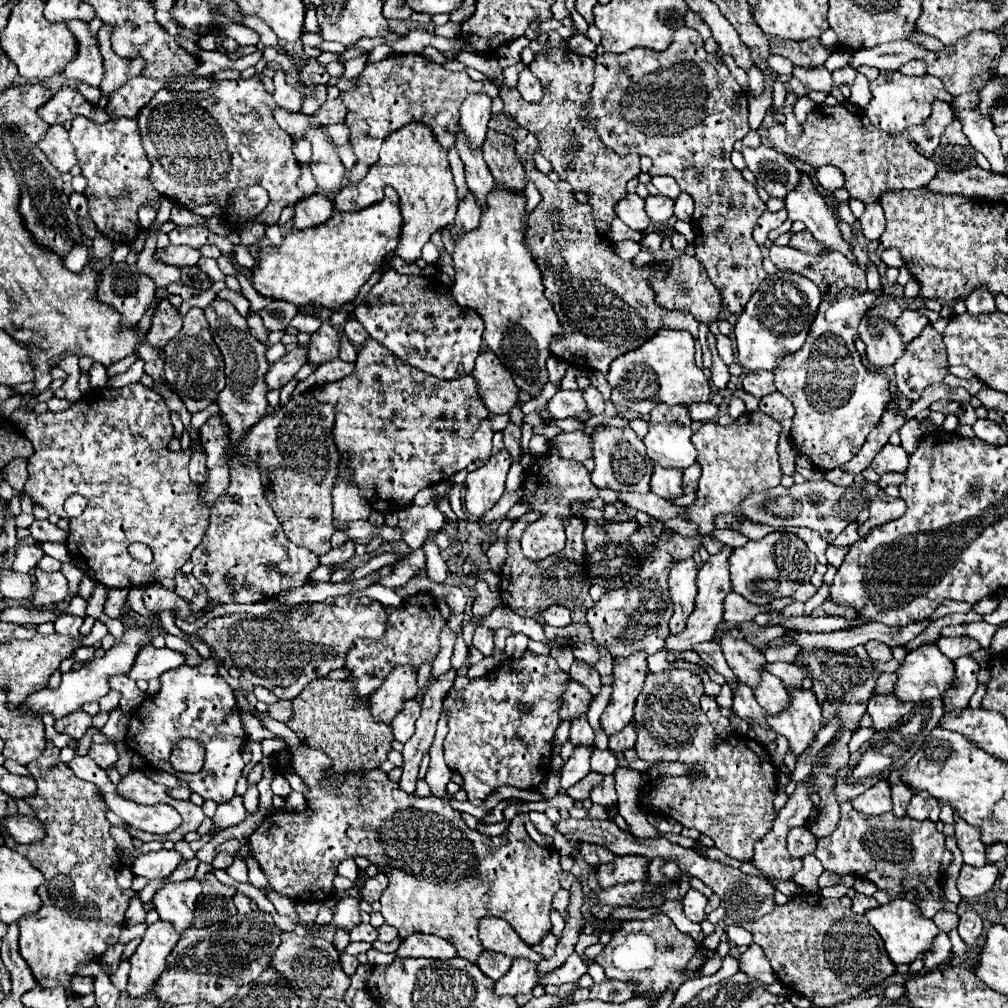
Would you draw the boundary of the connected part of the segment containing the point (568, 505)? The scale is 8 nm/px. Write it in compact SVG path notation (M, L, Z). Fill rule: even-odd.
M550 447L550 451L544 457L534 459L530 469L524 471L524 495L518 499L518 503L528 503L532 511L540 513L538 521L530 523L528 529L522 535L522 551L528 559L544 559L548 555L554 555L564 549L564 519L580 517L586 519L582 513L588 509L586 503L598 497L598 489L590 481L590 473L584 469L580 461L574 459L562 459L556 447Z

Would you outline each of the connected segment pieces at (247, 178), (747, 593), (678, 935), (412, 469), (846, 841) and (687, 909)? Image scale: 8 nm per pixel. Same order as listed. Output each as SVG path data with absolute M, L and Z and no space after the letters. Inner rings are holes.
M258 75L240 81L218 80L214 89L202 93L160 89L136 119L152 165L152 175L148 173L152 189L188 209L218 203L226 211L228 193L234 187L262 185L270 195L270 205L256 221L278 223L282 209L298 203L306 193L298 187L302 173L292 153L294 141L274 121L274 107L274 97L266 93Z
M776 531L766 535L760 541L748 541L744 547L738 547L728 557L732 591L744 595L752 603L770 603L780 597L788 597L796 591L800 583L808 581L808 571L814 571L816 559L810 549L794 533ZM806 571L806 575L802 573Z
M654 915L644 921L624 921L622 927L612 935L610 943L596 957L596 963L604 967L604 973L608 979L632 983L634 997L650 997L652 1007L656 1007L658 999L668 989L672 989L676 993L676 989L684 981L696 977L698 969L690 975L686 975L686 971L688 971L690 959L702 957L698 953L700 947L704 947L704 945L694 941L690 935L678 931L670 917Z
M366 341L366 345L360 347L358 353L358 367L354 369L352 375L336 381L336 383L324 383L320 387L312 387L308 391L308 395L320 403L332 403L334 405L334 443L342 455L340 465L346 461L346 465L352 469L352 483L358 487L360 495L364 497L364 501L370 503L372 509L378 509L380 513L392 513L392 511L400 511L408 505L412 505L414 495L424 489L424 487L432 487L440 481L448 481L454 473L458 473L460 469L466 469L468 465L472 465L476 459L488 459L492 455L492 427L488 421L488 409L484 409L484 403L480 401L480 397L476 397L476 381L472 381L472 377L462 377L460 381L440 381L436 377L428 377L428 373L420 373L418 369L412 369L410 365L404 365L404 361L400 361L398 357L392 357L392 353L388 353L388 349L384 349L382 345L376 345L376 341Z
M850 801L840 805L840 815L836 831L830 837L818 839L818 849L814 853L828 873L836 873L838 877L858 875L868 879L878 889L886 891L890 901L904 897L908 891L918 891L916 905L930 919L945 908L938 893L941 893L939 889L942 889L940 885L946 869L952 863L952 853L946 847L946 837L936 831L932 821L912 821L910 817L896 819L892 813L878 817L864 815L852 809Z
M690 889L684 895L684 913L690 921L694 923L702 923L704 921L704 907L708 903L708 897L696 889Z

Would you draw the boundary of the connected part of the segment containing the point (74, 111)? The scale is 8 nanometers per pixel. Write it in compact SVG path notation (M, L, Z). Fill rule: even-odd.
M62 87L58 93L54 93L52 99L38 111L38 115L48 125L62 125L64 121L70 121L78 115L96 123L108 121L108 115L104 109L88 105L86 99L72 87Z

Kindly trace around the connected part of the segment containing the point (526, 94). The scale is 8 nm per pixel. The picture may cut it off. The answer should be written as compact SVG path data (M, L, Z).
M528 67L520 73L520 79L518 79L516 89L520 91L522 99L528 101L528 103L538 103L538 101L542 101L542 97L544 97L540 81L532 75L532 71L530 71Z

